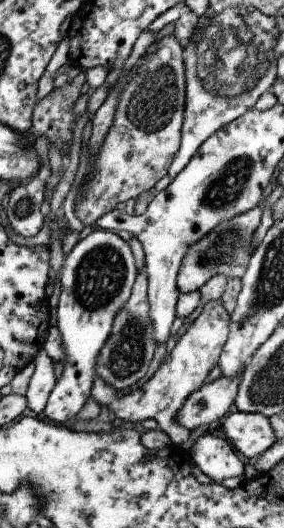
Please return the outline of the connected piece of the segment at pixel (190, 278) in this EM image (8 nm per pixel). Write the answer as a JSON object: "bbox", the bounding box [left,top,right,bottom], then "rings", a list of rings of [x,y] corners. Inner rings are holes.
{"bbox":[176,206,263,294],"rings":[[[257,206],[248,212],[235,216],[229,221],[223,221],[212,229],[205,238],[201,238],[184,255],[181,267],[179,268],[176,284],[181,294],[197,292],[199,287],[203,287],[214,275],[242,277],[245,273],[250,255],[254,249],[252,247],[252,235],[255,228],[260,224],[263,211]]]}

